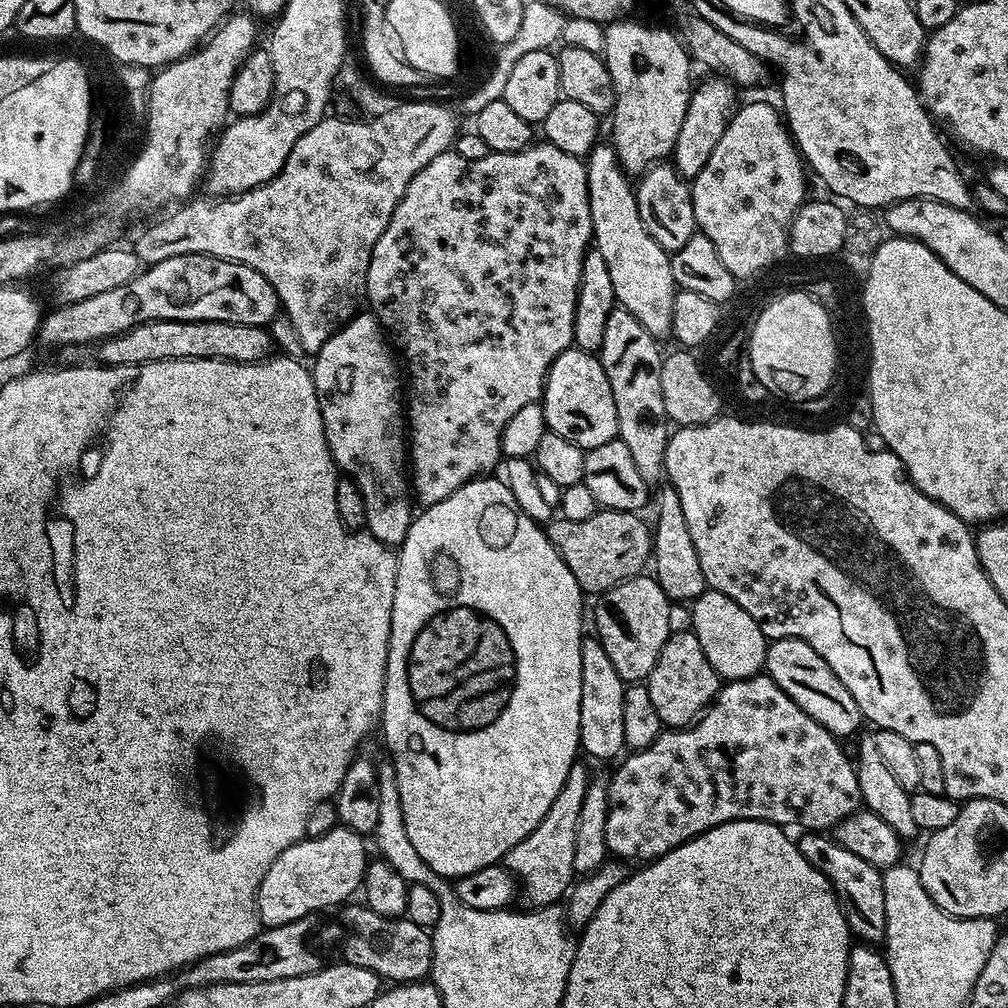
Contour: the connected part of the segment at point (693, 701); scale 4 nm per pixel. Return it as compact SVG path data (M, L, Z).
M691 630L673 631L658 654L658 662L654 662L654 670L650 670L646 681L650 690L650 698L654 702L654 710L658 710L658 718L665 729L687 728L703 713L716 698L722 687L722 681L716 675L714 666L706 662L706 654L702 651L702 642Z

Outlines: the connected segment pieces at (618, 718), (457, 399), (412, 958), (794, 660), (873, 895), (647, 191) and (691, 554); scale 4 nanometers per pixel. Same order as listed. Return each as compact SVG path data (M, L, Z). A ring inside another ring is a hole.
M592 634L585 635L582 642L582 706L578 710L583 755L593 756L596 760L615 761L625 751L626 730L622 727L625 687L626 682L618 674L618 670L614 670L614 662L610 662L600 639Z
M533 142L527 148L517 152L489 152L486 158L478 158L477 160L467 160L459 156L454 150L449 150L438 154L438 158L434 158L434 162L422 166L422 170L418 170L418 174L414 174L410 186L406 186L406 194L398 202L398 206L394 210L386 230L382 230L382 238L378 238L378 242L372 251L370 270L366 274L366 304L372 315L378 318L378 322L384 328L385 333L390 337L391 343L394 345L395 351L406 369L406 436L410 441L410 488L414 493L414 500L417 505L427 506L442 502L442 498L450 498L450 494L454 494L454 490L458 490L466 482L489 475L493 471L492 467L496 463L496 467L501 463L502 430L506 430L506 422L510 422L510 418L514 418L514 414L518 414L518 410L522 410L522 406L530 406L543 397L544 383L548 377L550 366L567 348L573 347L576 292L580 288L584 255L589 252L592 243L590 190L588 189L588 170L585 161L581 157L566 154L566 150L558 150L558 146L553 144Z
M349 903L336 916L333 924L321 930L320 936L328 944L337 944L345 961L366 970L374 970L381 981L393 985L424 982L432 974L432 933L422 926L414 926L407 918L387 920L374 914L363 903ZM392 980L392 981L388 981Z
M773 640L768 645L768 653L764 659L764 668L772 681L783 690L814 722L822 725L827 732L837 738L845 738L862 724L858 710L858 702L842 686L838 674L830 670L830 666L806 642L801 640Z
M804 830L799 833L796 848L831 882L836 897L840 900L840 909L848 923L848 931L857 941L876 946L886 934L886 890L882 890L884 874L881 869L870 866L866 858L858 858L846 846L842 846L831 835L820 830Z
M661 162L646 169L639 177L634 191L638 214L646 230L650 230L654 242L658 242L658 246L665 248L669 254L682 250L682 246L686 246L686 242L690 242L690 238L697 235L692 185L671 163Z
M664 486L659 489L660 493L655 493L654 508L656 504L656 524L652 528L652 554L651 563L656 563L656 572L654 578L662 586L662 590L666 593L669 601L685 600L691 602L697 600L706 590L704 575L702 574L702 566L698 562L698 550L694 550L694 542L690 539L690 529L686 526L686 517L682 515L682 502L678 502L678 494L676 489L671 486Z

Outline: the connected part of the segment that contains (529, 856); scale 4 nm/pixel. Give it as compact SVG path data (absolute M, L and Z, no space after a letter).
M583 762L570 766L570 774L566 774L566 782L562 782L562 790L558 790L558 798L546 810L546 818L507 852L503 865L516 877L519 891L524 896L525 905L532 908L545 908L565 899L574 880L574 844L575 830L578 829L578 816L582 809L582 800L586 796L590 783L588 768Z

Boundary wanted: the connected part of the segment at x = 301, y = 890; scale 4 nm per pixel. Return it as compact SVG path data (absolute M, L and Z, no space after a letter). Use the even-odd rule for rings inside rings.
M343 826L330 830L330 834L309 836L294 846L284 848L280 856L268 865L260 884L261 901L272 900L344 900L357 895L364 883L364 870L370 853L364 849L365 837Z

